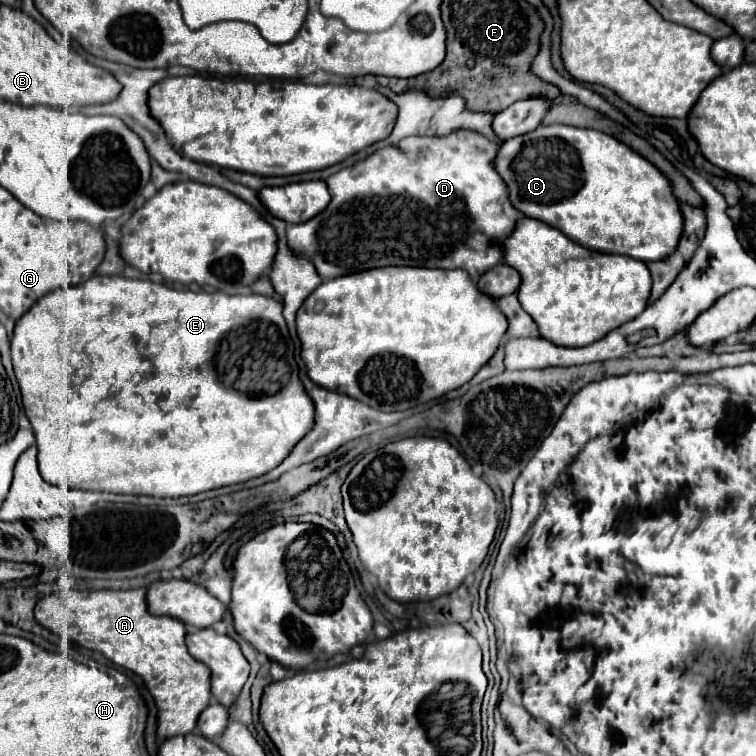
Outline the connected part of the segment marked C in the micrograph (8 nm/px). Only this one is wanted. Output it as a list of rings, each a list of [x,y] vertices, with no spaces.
[[[539,125],[531,133],[503,141],[493,165],[505,181],[515,209],[519,209],[525,217],[539,219],[559,229],[563,235],[587,249],[627,255],[643,263],[665,259],[671,251],[675,251],[683,215],[671,191],[671,183],[667,183],[667,177],[657,167],[651,167],[647,159],[635,155],[631,147],[611,139],[609,135],[567,125]]]

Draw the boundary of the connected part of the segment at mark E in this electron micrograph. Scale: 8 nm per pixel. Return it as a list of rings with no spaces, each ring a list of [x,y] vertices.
[[[93,275],[81,285],[47,293],[15,325],[11,337],[11,357],[17,383],[21,387],[23,407],[33,425],[39,447],[41,477],[65,489],[87,489],[107,493],[131,493],[151,497],[185,497],[221,485],[235,485],[275,469],[291,447],[311,429],[313,403],[299,383],[297,363],[293,359],[293,341],[289,337],[281,303],[263,295],[225,295],[175,291],[165,285],[119,275]]]

